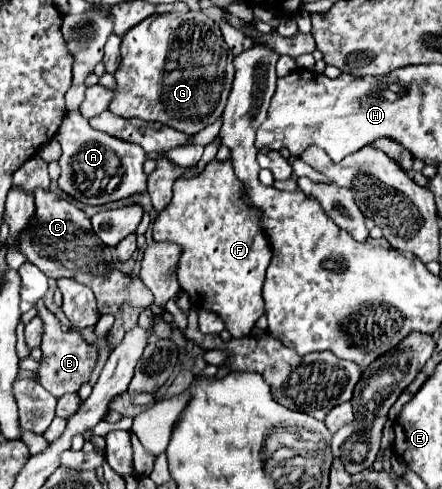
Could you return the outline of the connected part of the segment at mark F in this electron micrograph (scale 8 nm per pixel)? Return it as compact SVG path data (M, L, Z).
M211 161L199 177L177 179L173 185L171 207L167 207L167 211L163 211L163 215L153 221L153 239L173 241L183 247L177 269L181 289L189 293L191 303L197 309L217 313L233 337L243 337L251 335L257 319L263 315L261 287L271 261L271 247L263 235L263 229L259 227L259 215L251 213L247 203L243 203L243 187L239 187L239 179L235 179L233 173L235 171L231 171L231 161Z

